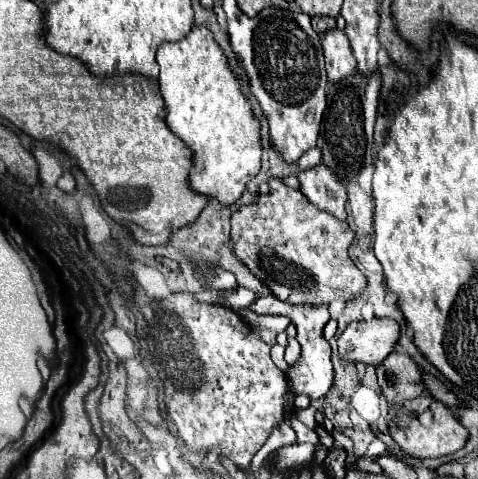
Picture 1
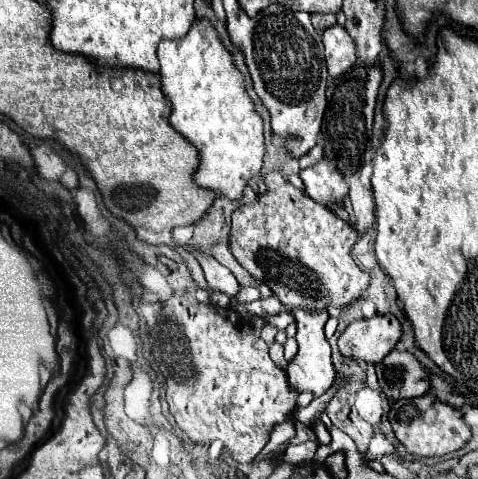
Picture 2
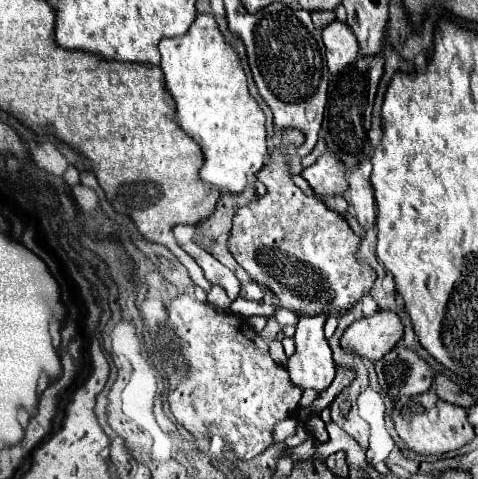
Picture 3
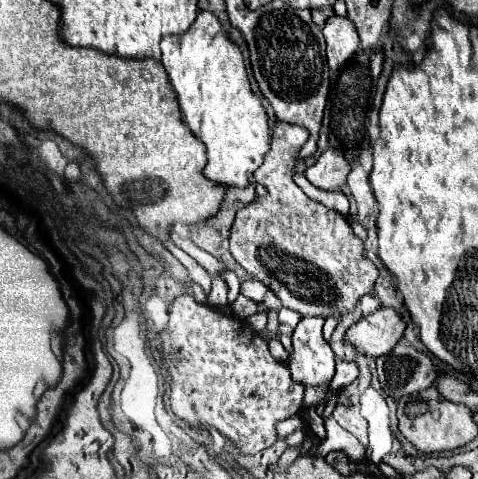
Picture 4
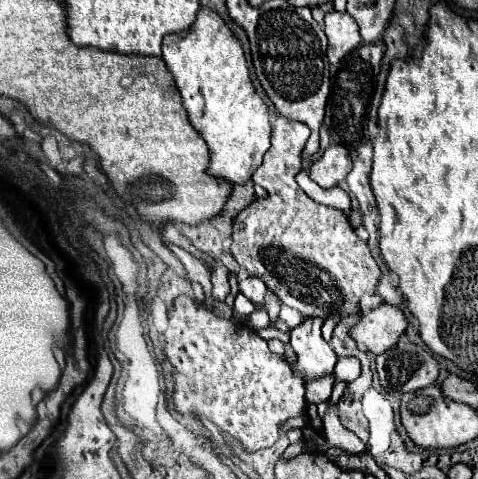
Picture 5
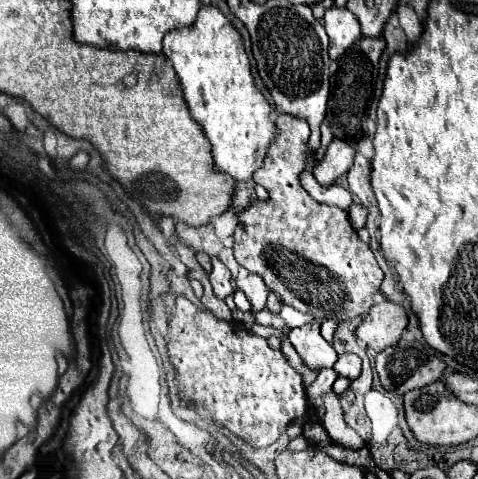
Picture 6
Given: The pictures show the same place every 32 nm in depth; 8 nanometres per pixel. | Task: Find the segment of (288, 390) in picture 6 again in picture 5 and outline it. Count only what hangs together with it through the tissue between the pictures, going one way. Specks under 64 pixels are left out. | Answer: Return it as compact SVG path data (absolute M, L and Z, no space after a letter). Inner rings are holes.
M178 296L176 304L170 312L170 328L166 332L164 350L168 362L174 366L174 402L180 412L194 412L196 416L208 418L220 430L232 434L242 442L242 446L250 452L272 446L280 436L280 426L294 418L304 416L306 396L304 396L304 380L296 376L286 362L286 358L270 352L264 338L260 338L252 328L242 322L218 318L212 310L198 306L188 296Z

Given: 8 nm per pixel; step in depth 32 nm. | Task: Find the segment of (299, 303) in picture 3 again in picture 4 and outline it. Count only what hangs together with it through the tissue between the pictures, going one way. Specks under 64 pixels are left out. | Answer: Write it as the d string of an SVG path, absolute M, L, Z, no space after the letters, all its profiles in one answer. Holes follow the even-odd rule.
M280 120L274 122L272 148L264 156L262 166L254 172L254 180L262 184L268 194L264 198L256 198L246 208L238 210L230 234L230 254L252 278L264 282L282 300L282 306L292 308L302 316L340 318L342 314L352 312L364 294L372 294L378 278L378 268L372 266L372 260L368 260L368 256L364 256L364 242L352 232L348 220L340 212L330 210L320 202L314 202L296 186L292 178L298 164L296 152L300 152L306 140L306 128L300 128L298 124L284 124Z

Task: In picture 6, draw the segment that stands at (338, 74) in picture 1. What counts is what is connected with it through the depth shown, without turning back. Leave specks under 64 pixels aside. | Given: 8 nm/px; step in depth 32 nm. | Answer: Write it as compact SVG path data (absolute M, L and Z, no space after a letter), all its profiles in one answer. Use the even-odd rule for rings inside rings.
M332 6L324 14L324 26L330 36L330 58L336 60L360 38L360 22L348 8Z

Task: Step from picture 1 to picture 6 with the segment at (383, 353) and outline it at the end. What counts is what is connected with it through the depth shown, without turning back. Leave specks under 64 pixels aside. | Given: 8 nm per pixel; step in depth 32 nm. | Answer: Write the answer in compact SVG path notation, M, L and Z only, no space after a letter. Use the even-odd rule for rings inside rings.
M384 300L370 308L370 312L362 318L362 324L358 326L356 332L362 346L382 352L384 348L400 340L406 326L408 326L406 310L400 304Z

